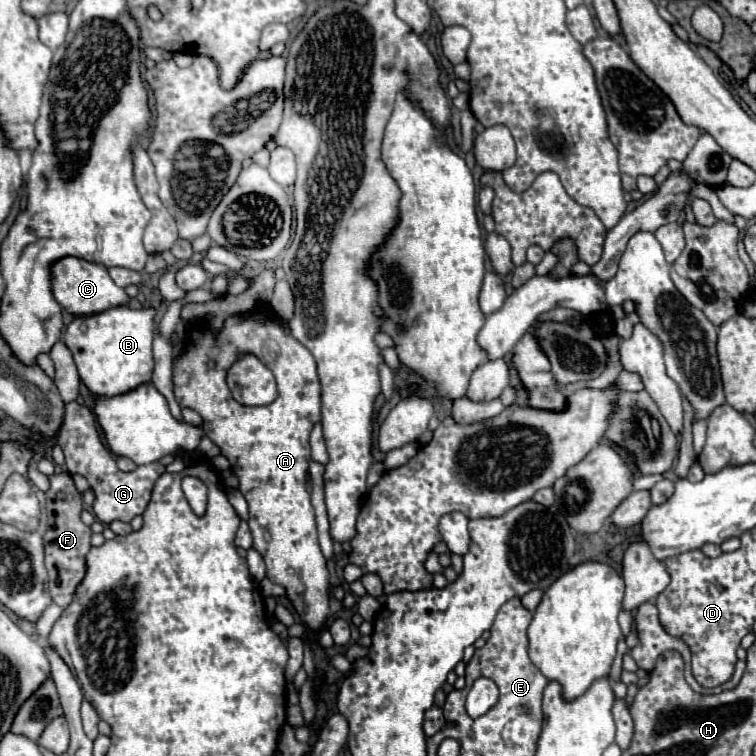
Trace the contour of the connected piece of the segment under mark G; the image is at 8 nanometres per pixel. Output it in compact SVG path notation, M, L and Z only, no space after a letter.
M78 402L66 404L64 422L58 432L58 446L64 450L68 472L82 474L90 482L90 486L96 494L94 516L100 522L104 522L104 524L110 524L114 520L130 522L134 516L144 514L144 510L150 502L152 486L160 478L160 474L164 474L164 466L160 462L138 466L134 472L122 472L116 466L116 458L110 454L108 448L104 448L104 444L100 440L94 414L86 406L80 406Z

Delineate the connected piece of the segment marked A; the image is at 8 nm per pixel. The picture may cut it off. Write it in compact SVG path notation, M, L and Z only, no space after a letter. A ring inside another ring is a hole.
M266 312L230 316L218 336L214 336L208 328L190 328L186 352L174 360L174 396L180 406L190 406L204 418L204 434L216 442L222 454L230 460L232 470L240 480L240 492L250 506L248 524L254 536L254 550L262 554L268 578L286 588L290 602L312 632L322 630L322 624L330 613L329 571L326 558L318 546L314 508L306 490L310 460L308 436L314 422L320 420L320 382L312 354L292 338L290 330L274 314ZM244 352L256 354L274 372L274 376L278 376L278 398L268 406L242 406L232 398L226 386L226 370ZM208 360L214 360L216 366L208 368Z

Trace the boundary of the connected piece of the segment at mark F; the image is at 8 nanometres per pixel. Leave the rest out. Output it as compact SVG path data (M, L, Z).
M68 472L50 476L50 490L46 492L46 514L48 530L44 534L46 550L46 568L48 568L48 592L54 604L66 608L72 600L72 594L80 580L84 578L84 556L90 550L92 530L80 520L82 512L82 494L76 490Z

